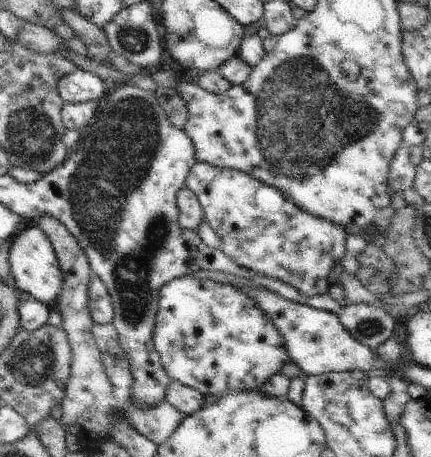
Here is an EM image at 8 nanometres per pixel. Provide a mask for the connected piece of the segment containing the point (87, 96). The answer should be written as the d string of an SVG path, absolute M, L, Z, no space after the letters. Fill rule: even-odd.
M82 69L66 74L59 79L58 91L66 103L98 101L106 98L103 81L94 73Z

